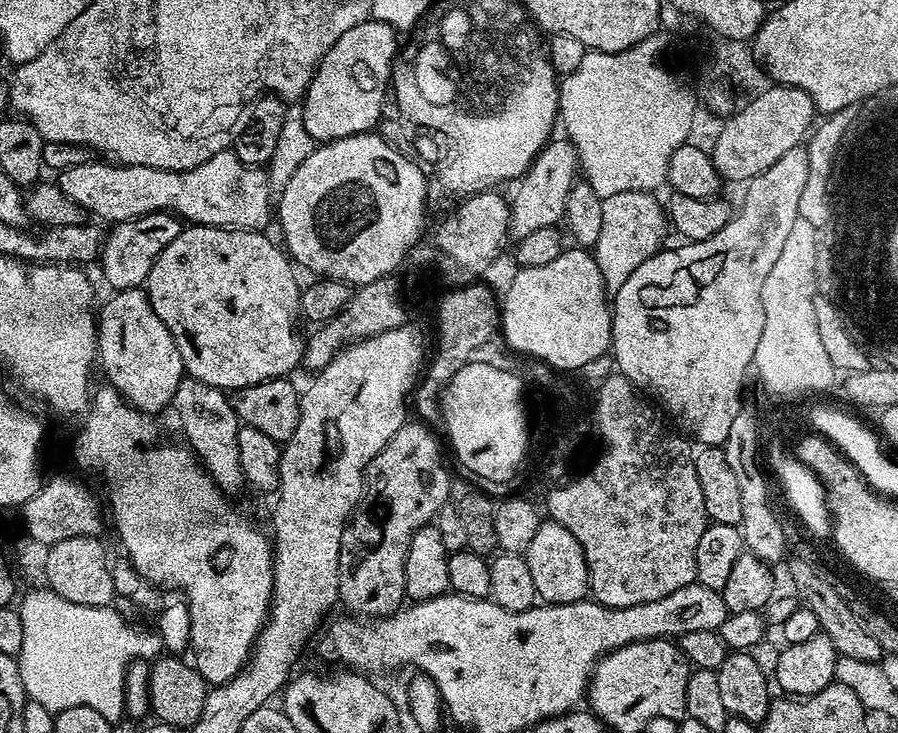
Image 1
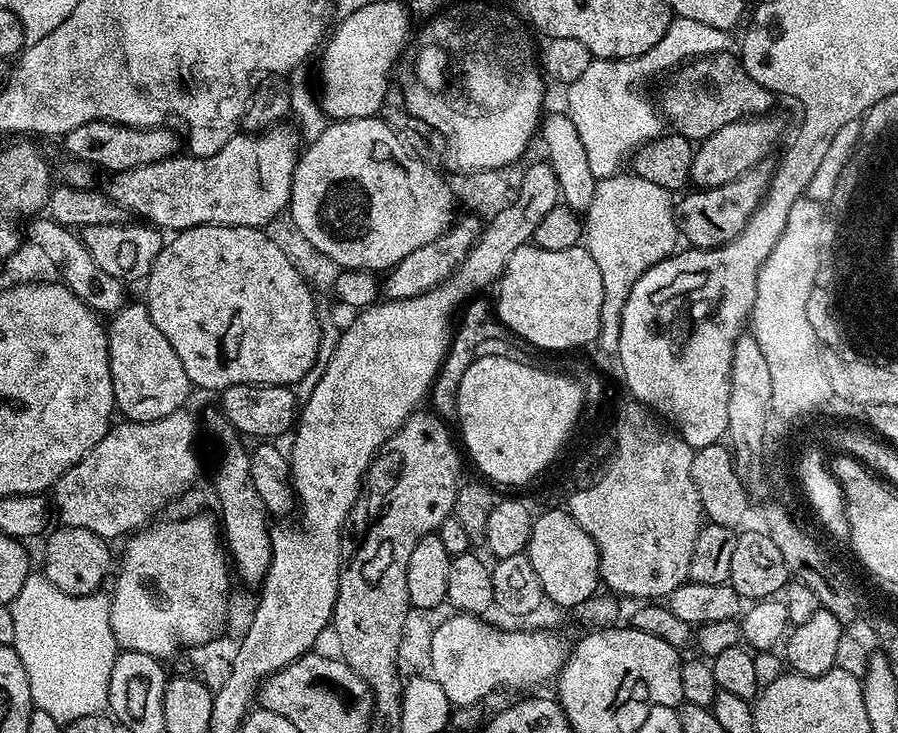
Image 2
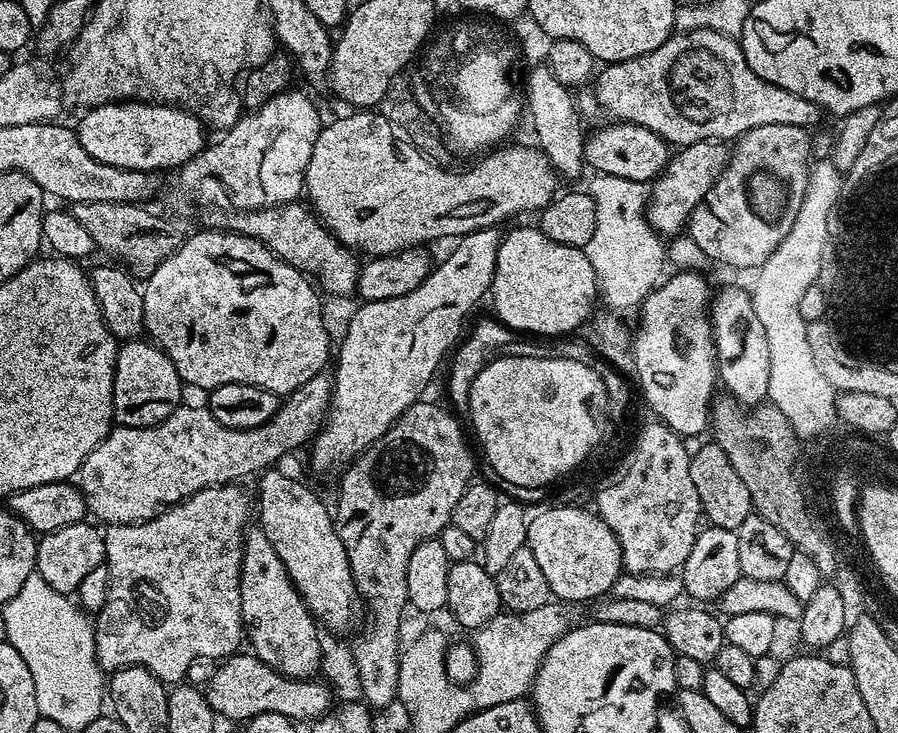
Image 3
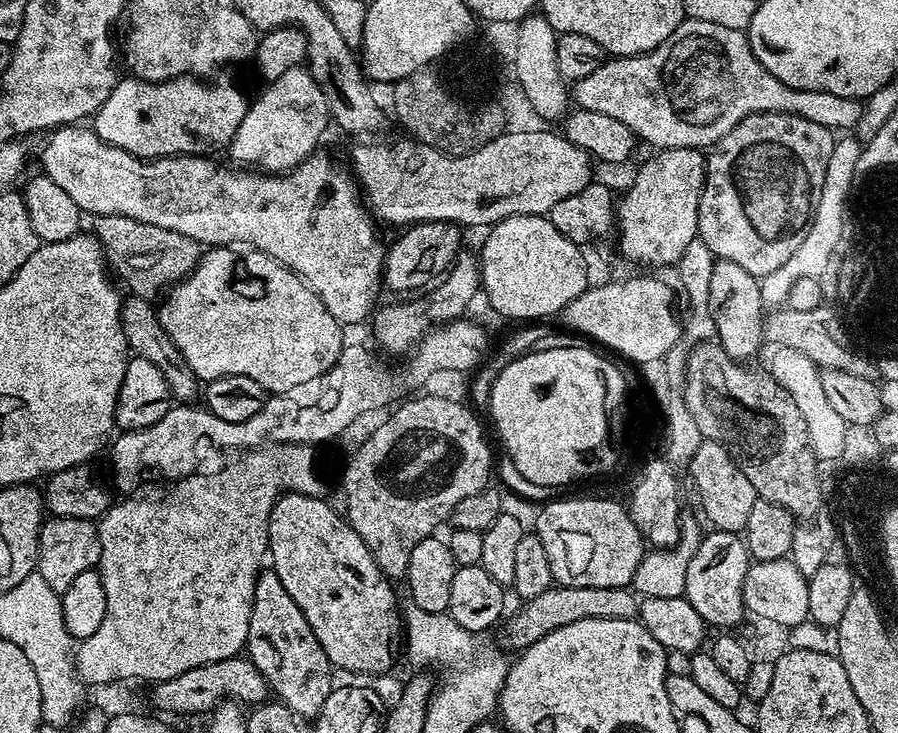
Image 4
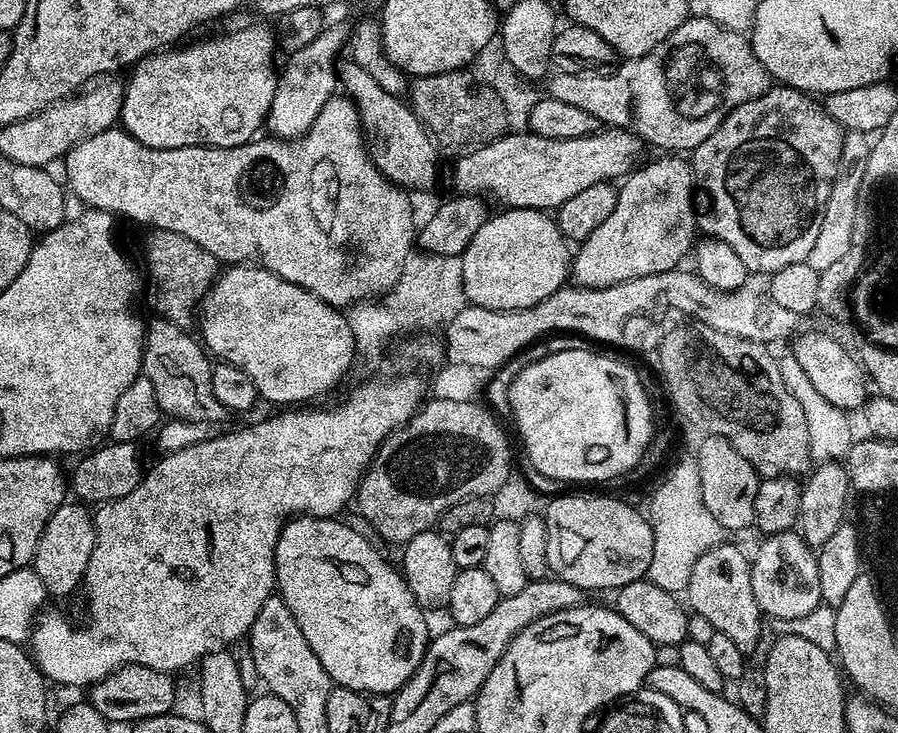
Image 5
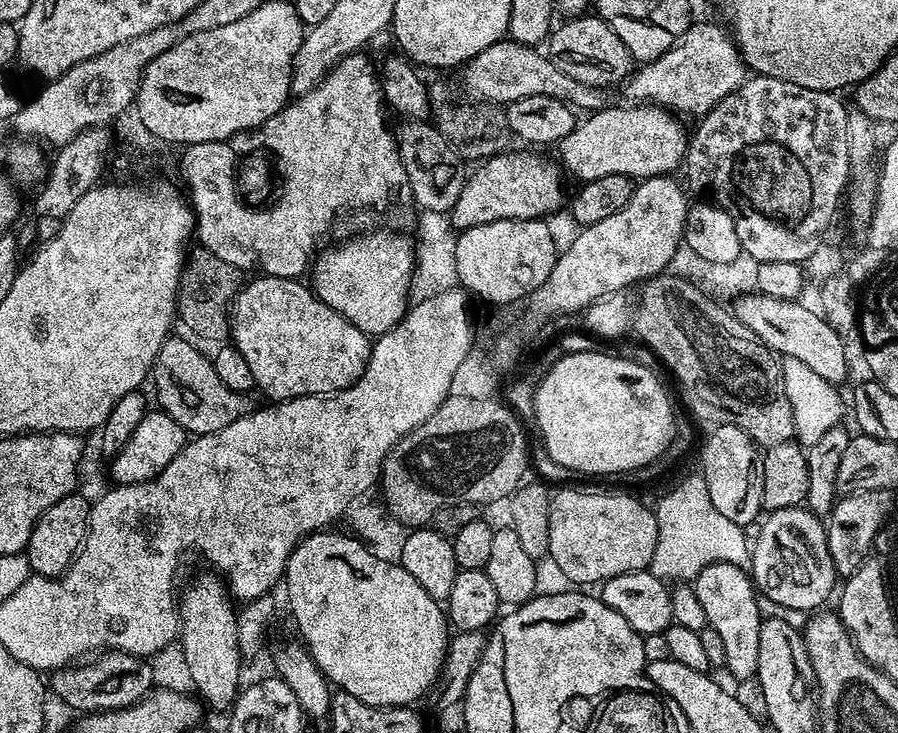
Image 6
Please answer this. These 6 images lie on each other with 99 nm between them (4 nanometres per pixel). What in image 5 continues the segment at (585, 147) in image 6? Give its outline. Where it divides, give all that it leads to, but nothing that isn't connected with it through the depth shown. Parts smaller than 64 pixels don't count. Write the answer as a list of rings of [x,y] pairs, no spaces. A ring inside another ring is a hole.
[[[605,127],[603,130],[593,132],[592,135],[566,138],[565,140],[540,137],[538,134],[529,130],[513,131],[511,134],[504,135],[496,141],[490,142],[489,145],[476,148],[473,152],[465,152],[459,157],[459,159],[457,159],[460,161],[456,164],[455,191],[460,194],[475,194],[481,198],[489,198],[488,196],[493,196],[493,198],[500,203],[500,206],[503,206],[504,208],[539,208],[541,210],[559,210],[562,206],[562,202],[567,202],[569,198],[574,198],[574,194],[578,194],[581,190],[588,189],[589,186],[594,186],[598,182],[616,182],[621,178],[627,177],[629,173],[637,167],[638,161],[641,159],[641,157],[639,158],[640,147],[642,147],[640,137],[635,136],[633,132],[628,131],[626,128]]]

